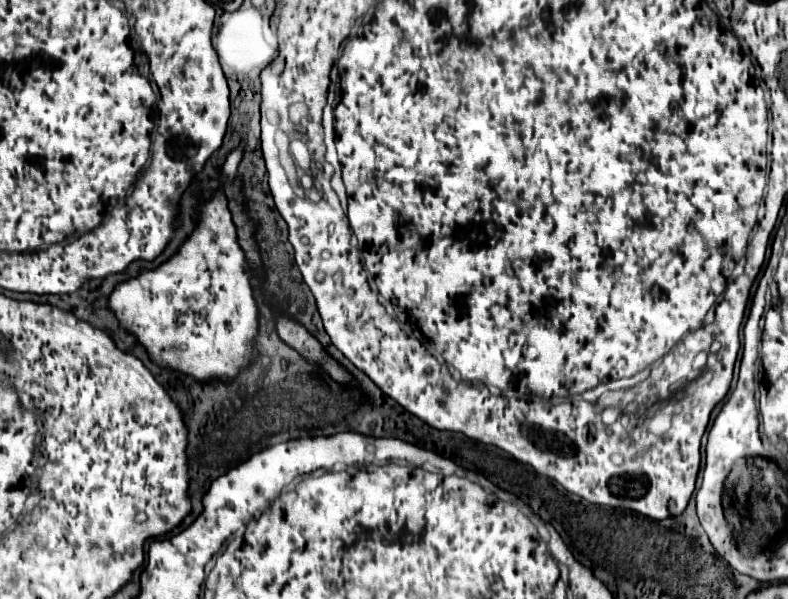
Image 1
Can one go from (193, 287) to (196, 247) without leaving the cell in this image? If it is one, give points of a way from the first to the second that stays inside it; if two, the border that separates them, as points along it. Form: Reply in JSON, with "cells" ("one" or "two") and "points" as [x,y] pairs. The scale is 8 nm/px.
{"cells":"one","points":[[192,286]]}

